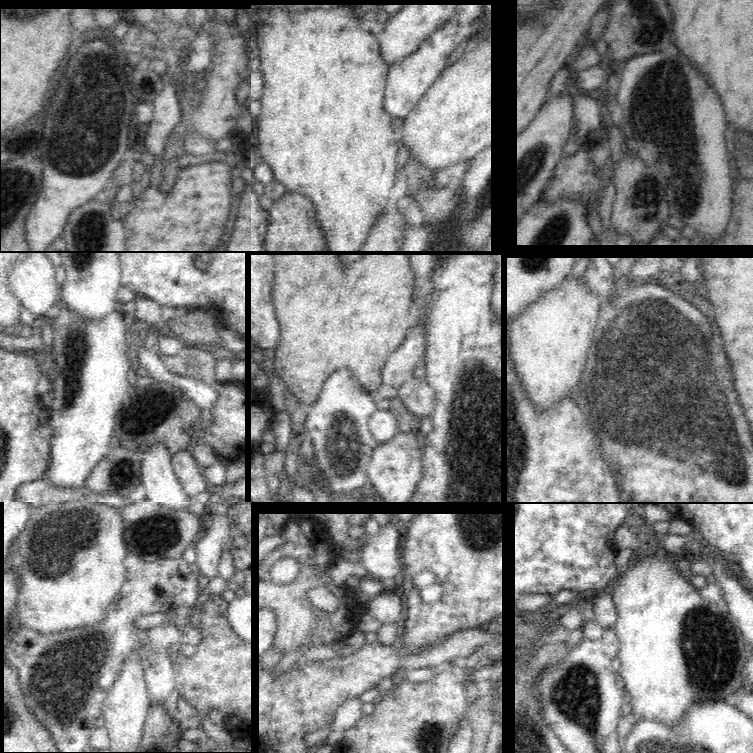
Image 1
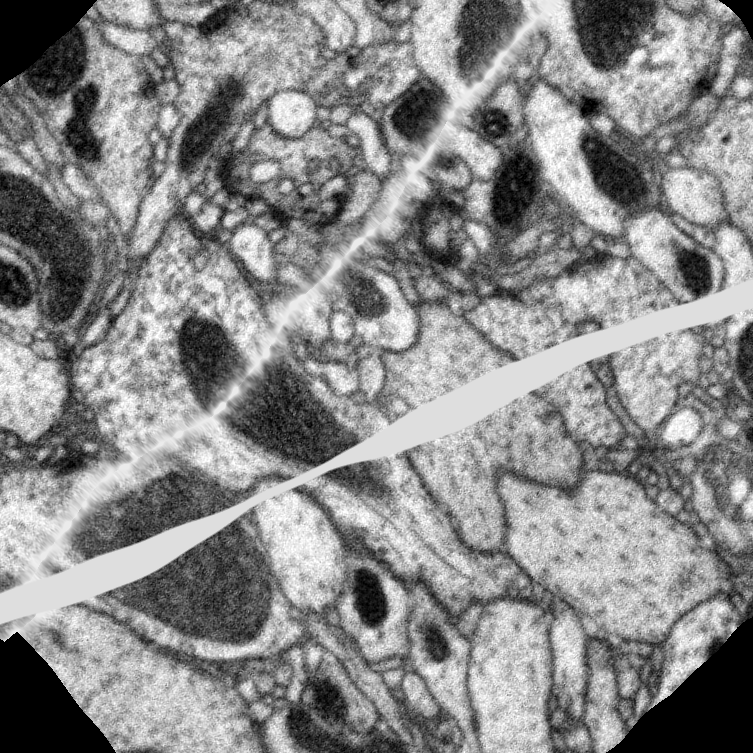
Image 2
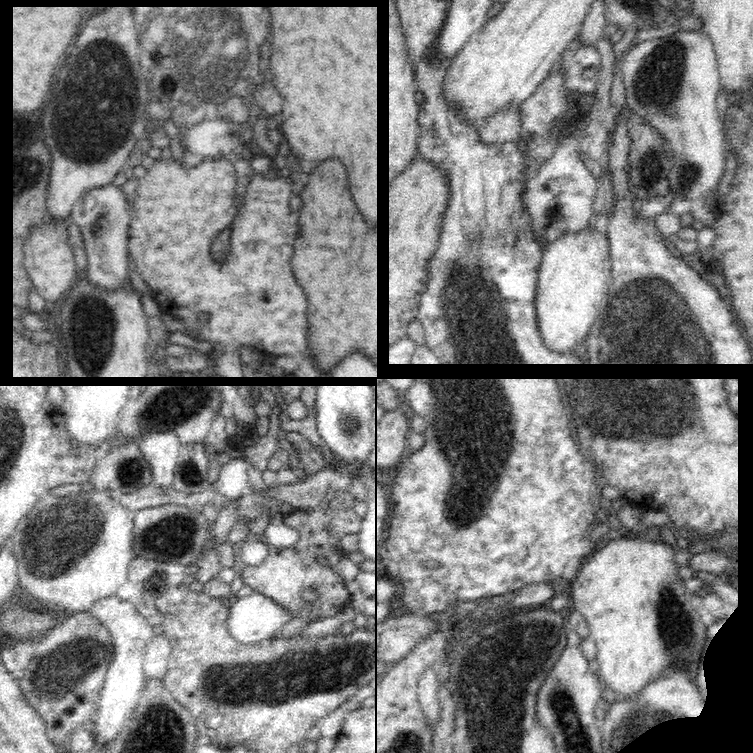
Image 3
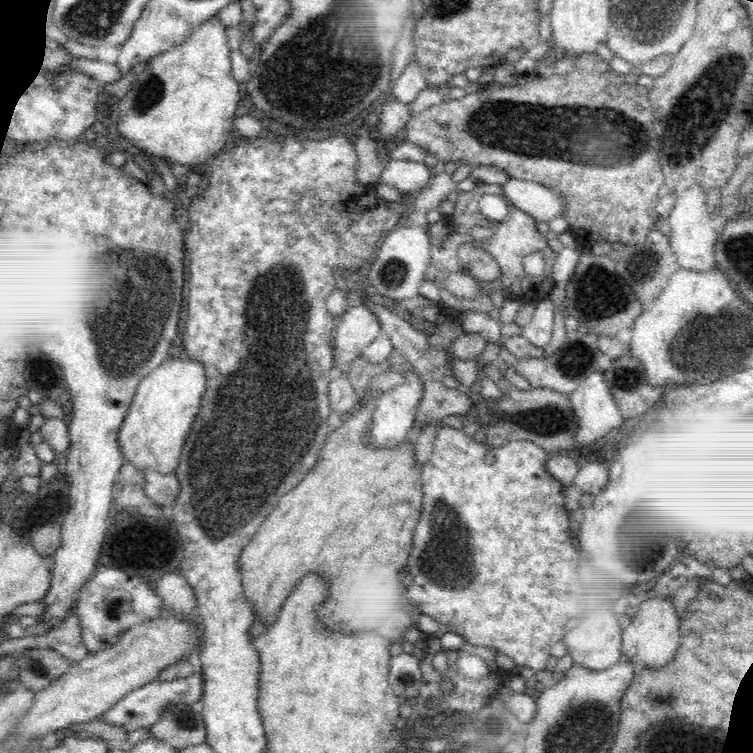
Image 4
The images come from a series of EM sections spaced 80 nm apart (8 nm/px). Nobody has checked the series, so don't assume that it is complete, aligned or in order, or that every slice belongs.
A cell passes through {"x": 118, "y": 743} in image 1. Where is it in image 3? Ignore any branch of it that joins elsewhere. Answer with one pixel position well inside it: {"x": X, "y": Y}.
{"x": 130, "y": 631}

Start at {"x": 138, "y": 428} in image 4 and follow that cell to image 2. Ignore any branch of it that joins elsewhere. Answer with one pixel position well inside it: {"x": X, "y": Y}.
{"x": 306, "y": 551}

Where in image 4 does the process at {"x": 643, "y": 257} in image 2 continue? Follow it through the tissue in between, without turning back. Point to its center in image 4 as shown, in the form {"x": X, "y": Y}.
{"x": 594, "y": 643}

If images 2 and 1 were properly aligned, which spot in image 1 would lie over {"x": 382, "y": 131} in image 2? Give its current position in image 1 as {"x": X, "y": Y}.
{"x": 202, "y": 539}

